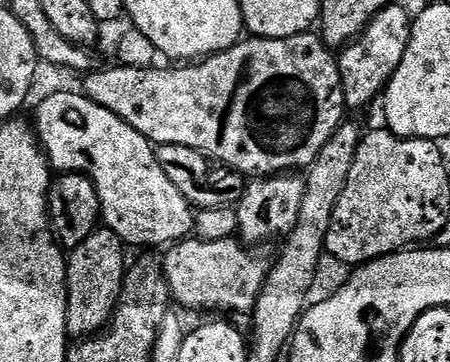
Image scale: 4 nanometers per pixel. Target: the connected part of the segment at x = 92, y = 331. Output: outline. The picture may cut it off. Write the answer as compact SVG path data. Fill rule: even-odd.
M98 229L83 241L83 245L68 252L67 273L67 329L73 341L88 339L105 330L117 311L117 302L125 290L125 251L127 244L115 232Z

